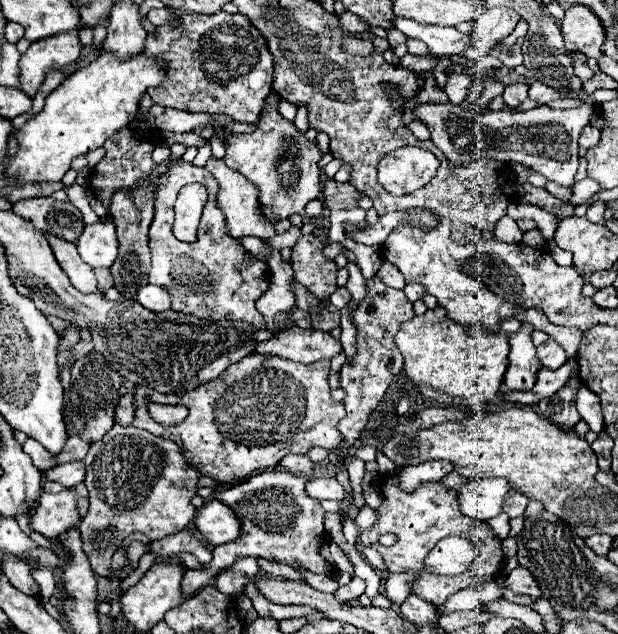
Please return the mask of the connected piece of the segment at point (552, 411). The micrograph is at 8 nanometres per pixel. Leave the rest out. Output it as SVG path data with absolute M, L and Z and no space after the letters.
M563 386L553 396L543 398L537 406L543 416L547 416L553 424L565 430L573 430L575 424L581 420L577 408L573 408L573 400L577 394L577 386Z

